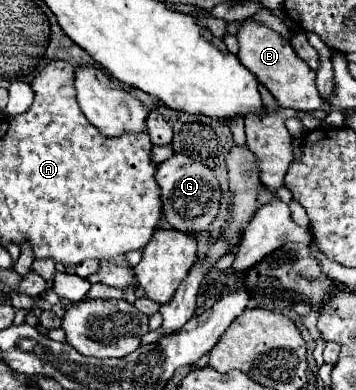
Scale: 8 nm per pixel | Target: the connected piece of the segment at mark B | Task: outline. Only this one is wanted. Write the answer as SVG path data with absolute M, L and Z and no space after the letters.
M246 20L238 32L238 42L240 42L240 52L238 58L240 62L252 70L252 74L272 92L278 104L282 108L294 108L294 110L324 110L332 112L332 106L328 100L324 100L316 88L316 72L304 64L302 58L296 56L288 40L284 40L278 32L272 28L258 24L254 20Z

